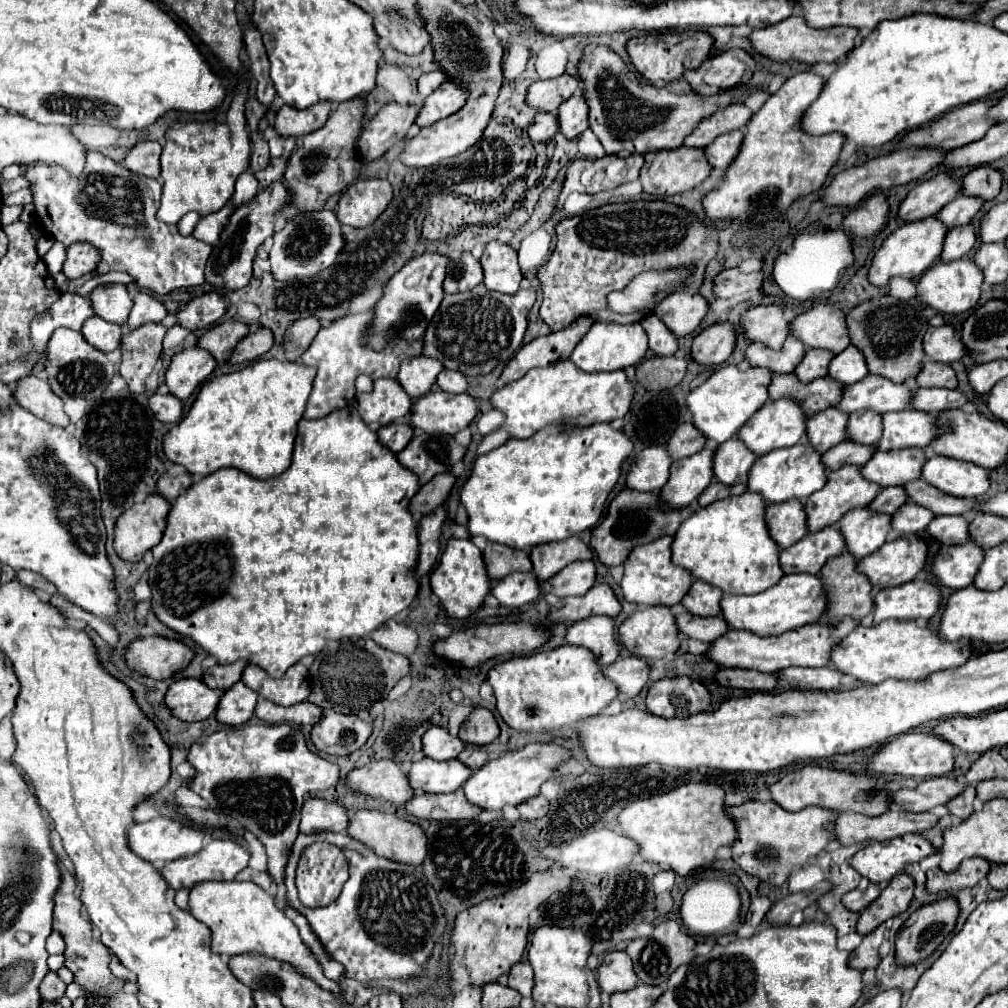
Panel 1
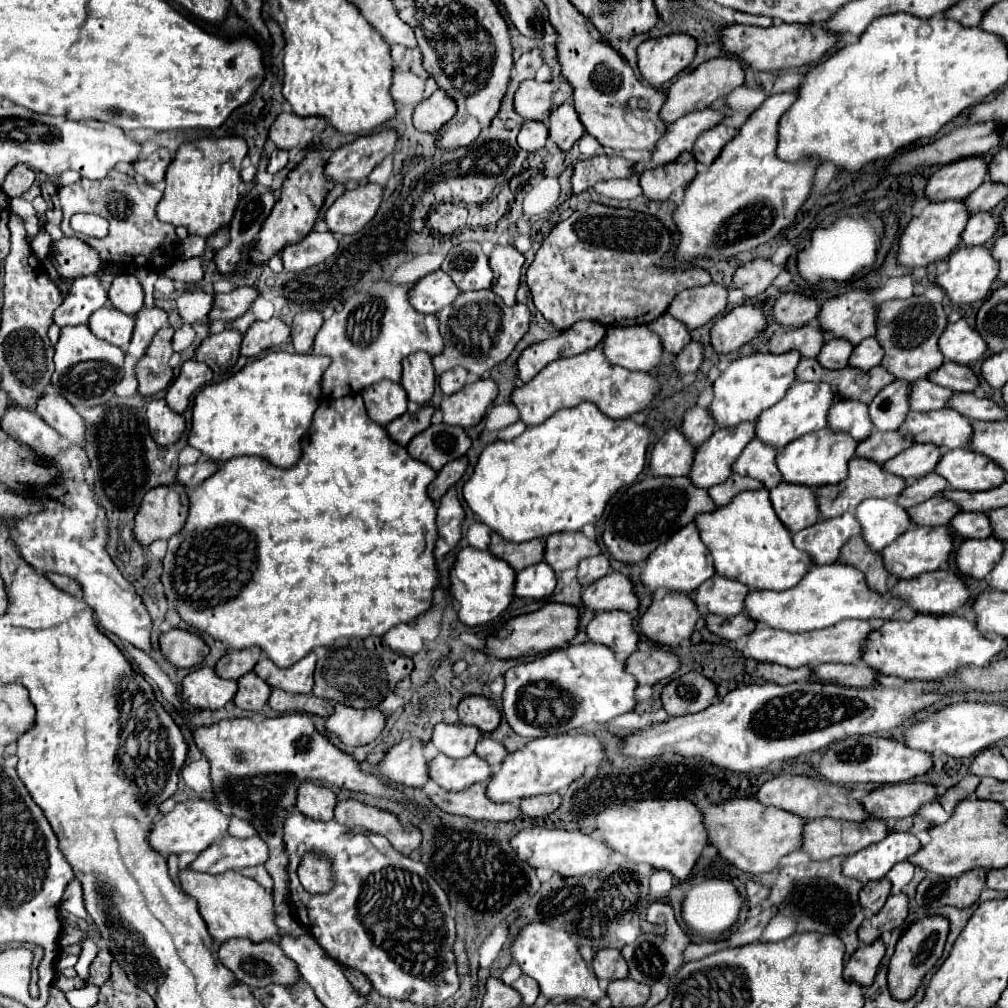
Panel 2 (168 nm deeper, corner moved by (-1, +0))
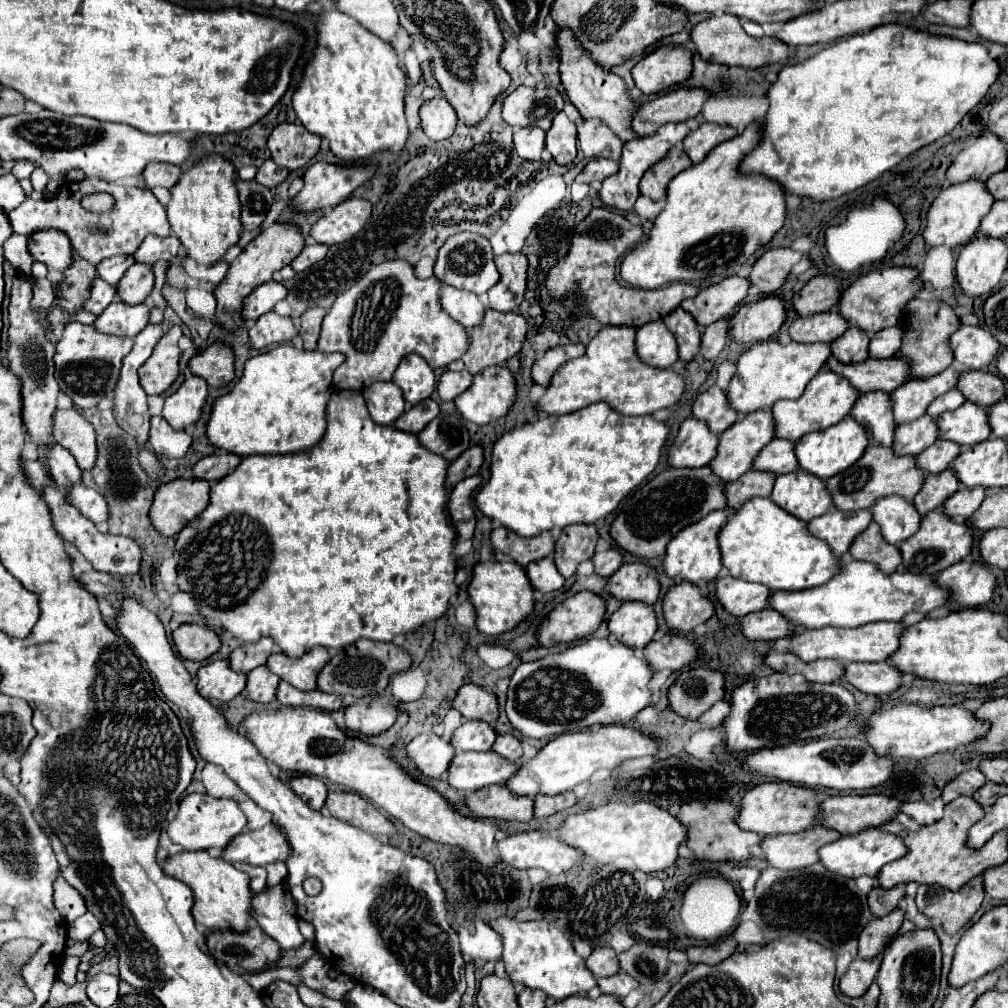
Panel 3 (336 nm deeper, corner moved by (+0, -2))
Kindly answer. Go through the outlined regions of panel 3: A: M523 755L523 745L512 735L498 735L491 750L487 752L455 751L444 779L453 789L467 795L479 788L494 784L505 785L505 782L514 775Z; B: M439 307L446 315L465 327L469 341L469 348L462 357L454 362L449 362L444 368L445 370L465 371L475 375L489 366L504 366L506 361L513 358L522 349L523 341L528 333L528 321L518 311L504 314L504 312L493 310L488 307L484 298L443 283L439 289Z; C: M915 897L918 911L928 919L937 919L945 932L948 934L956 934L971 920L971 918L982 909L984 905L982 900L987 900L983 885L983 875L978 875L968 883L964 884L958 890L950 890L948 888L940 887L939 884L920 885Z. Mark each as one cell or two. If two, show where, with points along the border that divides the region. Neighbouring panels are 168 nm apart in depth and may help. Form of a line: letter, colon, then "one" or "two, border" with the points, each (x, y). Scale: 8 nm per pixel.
A: two, border (490, 750), (504, 757), (517, 764)
B: two, border (487, 306), (478, 324), (465, 327)
C: one

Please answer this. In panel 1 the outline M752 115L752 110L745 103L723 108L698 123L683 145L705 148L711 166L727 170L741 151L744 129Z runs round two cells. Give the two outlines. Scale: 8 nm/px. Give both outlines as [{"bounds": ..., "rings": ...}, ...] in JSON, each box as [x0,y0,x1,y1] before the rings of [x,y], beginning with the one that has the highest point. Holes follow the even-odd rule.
[{"bounds":[683,103,752,148],"rings":[[[745,103],[723,108],[698,123],[698,127],[684,140],[683,145],[705,148],[722,134],[738,129],[744,130],[752,115],[752,110]]]},{"bounds":[705,129,745,170],"rings":[[[743,129],[718,136],[714,142],[705,146],[707,161],[718,170],[727,170],[740,153],[744,137],[745,131]]]}]

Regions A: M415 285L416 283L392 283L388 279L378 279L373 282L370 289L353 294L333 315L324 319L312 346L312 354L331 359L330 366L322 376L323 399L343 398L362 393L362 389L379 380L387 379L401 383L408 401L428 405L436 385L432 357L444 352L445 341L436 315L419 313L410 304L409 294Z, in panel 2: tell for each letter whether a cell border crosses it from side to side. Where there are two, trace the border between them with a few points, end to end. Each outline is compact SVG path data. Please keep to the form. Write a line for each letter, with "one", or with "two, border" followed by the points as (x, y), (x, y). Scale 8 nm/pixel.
A: two, border (431, 357), (421, 350), (410, 353), (401, 362), (400, 382)

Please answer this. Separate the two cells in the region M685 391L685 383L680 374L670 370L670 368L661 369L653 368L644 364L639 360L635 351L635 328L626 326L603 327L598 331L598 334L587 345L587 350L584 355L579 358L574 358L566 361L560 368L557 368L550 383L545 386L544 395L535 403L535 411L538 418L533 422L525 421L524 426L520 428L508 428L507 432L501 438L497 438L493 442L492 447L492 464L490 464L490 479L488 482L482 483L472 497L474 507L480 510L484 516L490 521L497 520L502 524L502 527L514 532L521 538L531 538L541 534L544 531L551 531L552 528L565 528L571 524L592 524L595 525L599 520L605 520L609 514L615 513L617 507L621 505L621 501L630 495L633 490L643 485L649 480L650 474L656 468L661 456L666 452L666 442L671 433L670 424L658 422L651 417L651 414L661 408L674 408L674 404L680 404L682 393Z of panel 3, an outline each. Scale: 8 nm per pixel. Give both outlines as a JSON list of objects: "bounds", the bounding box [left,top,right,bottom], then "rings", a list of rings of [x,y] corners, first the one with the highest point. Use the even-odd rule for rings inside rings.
[{"bounds":[535,327,685,416],"rings":[[[603,327],[587,345],[584,355],[566,361],[557,368],[544,395],[535,403],[538,415],[562,416],[602,402],[623,416],[651,415],[661,408],[680,404],[685,383],[680,374],[670,368],[653,368],[639,360],[635,351],[635,328]]]},{"bounds":[472,402,671,538],"rings":[[[596,402],[590,404],[585,408],[580,408],[575,412],[570,412],[562,416],[553,416],[542,414],[538,416],[533,422],[525,421],[524,426],[520,428],[512,427],[508,428],[507,432],[502,435],[501,438],[497,438],[493,442],[492,447],[492,464],[490,464],[490,479],[488,482],[482,483],[481,487],[477,489],[475,495],[472,497],[474,507],[476,510],[480,510],[484,516],[490,519],[490,521],[497,520],[502,524],[502,527],[507,528],[514,532],[521,538],[531,538],[541,534],[544,531],[551,531],[552,528],[565,528],[565,526],[571,526],[571,524],[592,524],[595,525],[599,520],[605,520],[609,514],[615,513],[617,507],[621,505],[621,501],[630,495],[633,490],[643,485],[645,481],[649,480],[650,474],[656,468],[661,456],[666,452],[666,442],[671,433],[670,424],[664,422],[658,422],[651,415],[644,416],[623,416],[618,412],[612,410],[610,405]]]}]

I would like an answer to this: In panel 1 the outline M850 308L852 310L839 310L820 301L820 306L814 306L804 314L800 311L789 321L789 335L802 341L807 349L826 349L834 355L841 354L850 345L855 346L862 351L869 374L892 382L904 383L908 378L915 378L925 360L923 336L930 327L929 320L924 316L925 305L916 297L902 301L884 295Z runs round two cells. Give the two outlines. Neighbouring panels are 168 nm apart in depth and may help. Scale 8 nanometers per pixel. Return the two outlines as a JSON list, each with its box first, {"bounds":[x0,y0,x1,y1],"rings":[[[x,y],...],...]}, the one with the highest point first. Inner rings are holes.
[{"bounds":[845,296,929,383],"rings":[[[892,296],[866,300],[850,306],[846,310],[845,321],[850,342],[862,351],[869,374],[882,376],[895,383],[904,383],[915,378],[925,360],[923,336],[929,329],[929,320],[924,316],[925,305],[916,297],[902,301]]]},{"bounds":[789,301,851,354],"rings":[[[820,301],[820,306],[804,314],[800,311],[789,321],[789,335],[802,341],[807,349],[826,349],[831,354],[841,354],[851,345],[845,316],[846,310]]]}]

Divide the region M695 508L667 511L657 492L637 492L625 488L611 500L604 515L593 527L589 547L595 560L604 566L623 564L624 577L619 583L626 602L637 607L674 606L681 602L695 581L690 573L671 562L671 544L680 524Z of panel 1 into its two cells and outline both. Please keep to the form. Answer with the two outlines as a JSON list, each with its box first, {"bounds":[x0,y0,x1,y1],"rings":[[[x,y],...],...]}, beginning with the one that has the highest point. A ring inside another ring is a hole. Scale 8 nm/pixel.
[{"bounds":[589,488,694,568],"rings":[[[625,488],[611,500],[604,510],[601,521],[593,527],[589,547],[594,553],[595,560],[604,566],[608,568],[619,566],[626,561],[632,548],[655,542],[664,536],[674,537],[683,520],[694,511],[694,507],[667,511],[659,502],[657,492],[637,492]]]},{"bounds":[619,536,695,607],"rings":[[[664,536],[655,542],[649,542],[632,548],[623,563],[624,577],[619,583],[626,602],[637,607],[674,606],[681,602],[690,585],[695,581],[690,573],[671,562],[671,544],[673,537]]]}]

